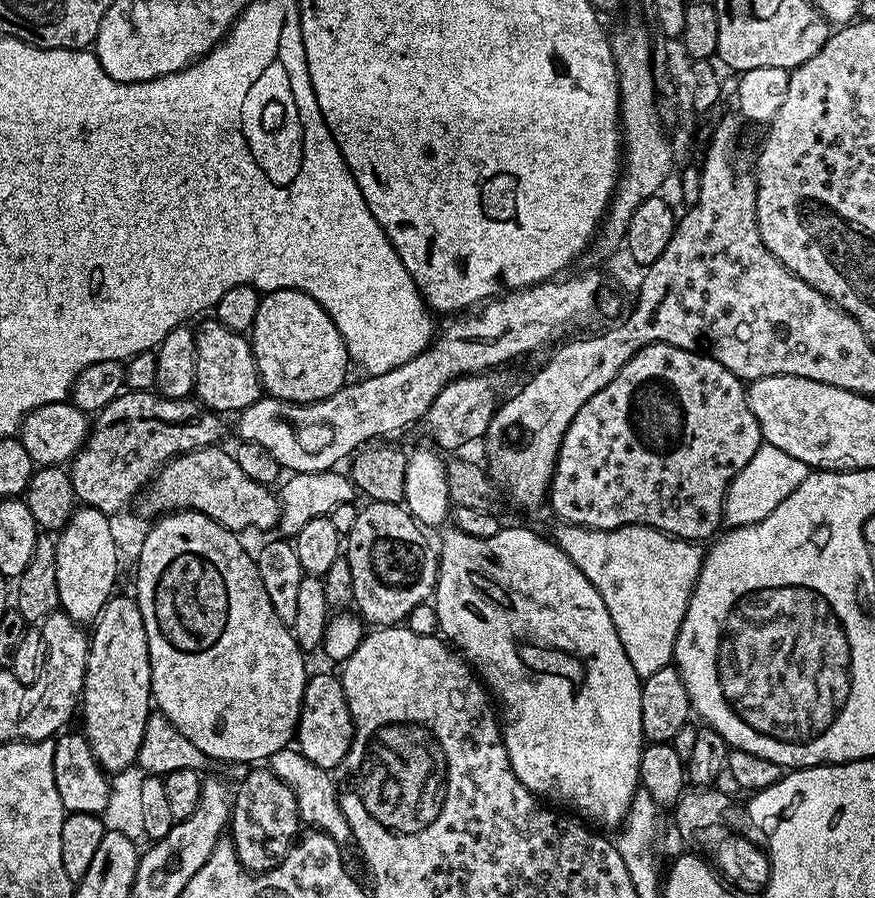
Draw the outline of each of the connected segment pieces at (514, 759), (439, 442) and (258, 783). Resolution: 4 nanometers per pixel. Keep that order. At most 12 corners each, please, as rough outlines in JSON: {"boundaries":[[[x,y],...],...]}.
{"boundaries":[[[551,539],[438,540],[443,639],[512,769],[601,829],[642,677]],[[488,374],[460,376],[422,421],[456,452],[488,435],[502,395]],[[256,766],[234,792],[230,839],[259,874],[302,828],[290,786]]]}

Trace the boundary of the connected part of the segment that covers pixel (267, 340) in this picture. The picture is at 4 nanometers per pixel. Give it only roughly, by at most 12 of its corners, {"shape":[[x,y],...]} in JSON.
{"shape":[[296,288],[261,295],[250,339],[269,396],[349,379],[338,326]]}

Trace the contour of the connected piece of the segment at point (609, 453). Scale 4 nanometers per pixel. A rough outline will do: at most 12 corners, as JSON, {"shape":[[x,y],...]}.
{"shape":[[642,349],[570,422],[563,523],[711,541],[760,451],[745,381]]}

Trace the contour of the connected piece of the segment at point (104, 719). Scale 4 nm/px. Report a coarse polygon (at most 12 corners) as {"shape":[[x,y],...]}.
{"shape":[[142,610],[90,632],[82,734],[105,772],[137,763],[153,704]]}

